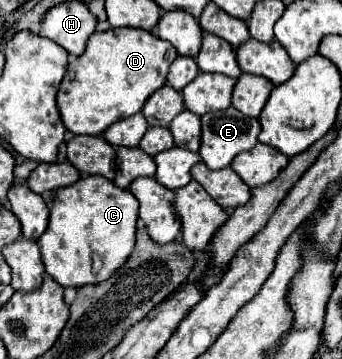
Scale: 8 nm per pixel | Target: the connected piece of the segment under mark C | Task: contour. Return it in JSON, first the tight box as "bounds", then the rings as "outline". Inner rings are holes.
{"bounds":[39,177,139,287],"outline":[[[81,177],[71,187],[63,187],[57,193],[43,195],[49,207],[47,231],[39,237],[39,247],[47,273],[63,287],[83,287],[107,281],[131,255],[135,245],[135,223],[139,217],[139,203],[127,191],[115,187],[113,181],[105,177]]]}

